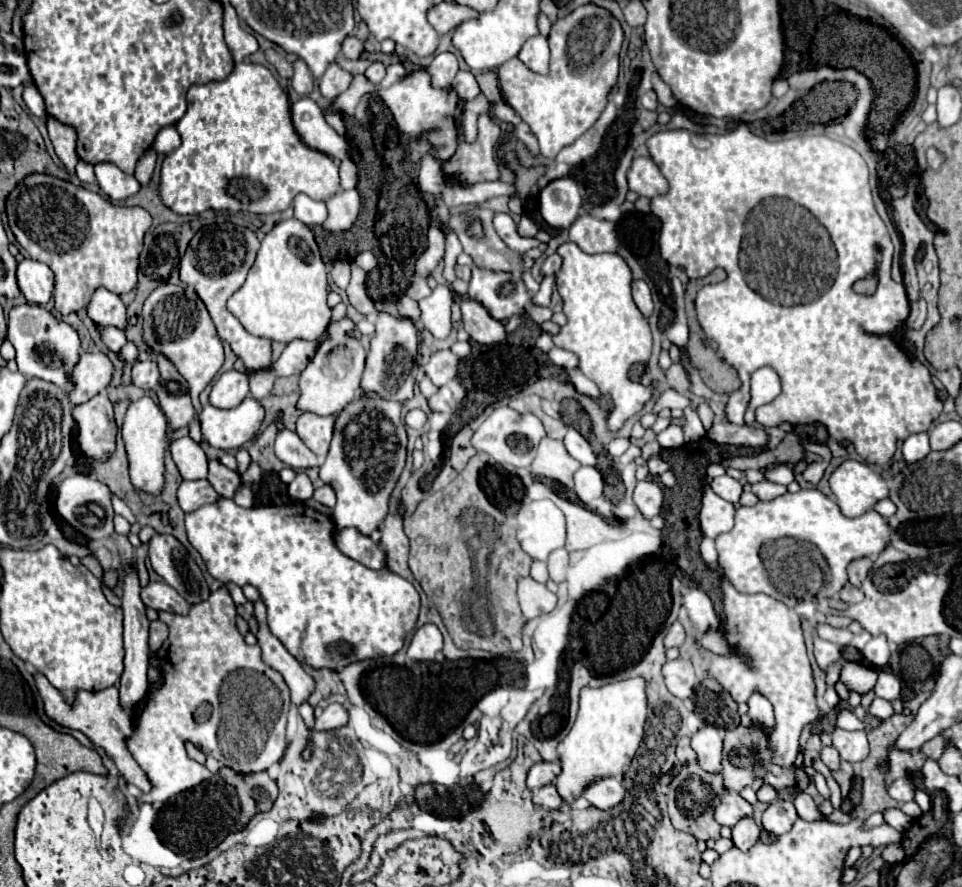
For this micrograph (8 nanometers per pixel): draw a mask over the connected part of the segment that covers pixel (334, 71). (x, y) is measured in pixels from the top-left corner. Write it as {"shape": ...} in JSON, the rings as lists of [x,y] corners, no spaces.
{"shape":[[[330,64],[328,70],[324,72],[322,80],[320,80],[320,92],[324,98],[334,100],[338,98],[352,82],[352,74],[342,70],[338,64]]]}

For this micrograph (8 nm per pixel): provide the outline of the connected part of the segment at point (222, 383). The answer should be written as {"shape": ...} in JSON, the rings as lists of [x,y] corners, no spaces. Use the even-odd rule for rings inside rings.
{"shape":[[[238,370],[224,372],[212,386],[210,404],[216,408],[238,406],[248,396],[248,374]]]}

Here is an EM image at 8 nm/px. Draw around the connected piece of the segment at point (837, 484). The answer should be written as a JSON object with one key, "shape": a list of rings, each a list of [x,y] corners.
{"shape":[[[858,460],[842,462],[830,476],[830,488],[842,514],[848,518],[858,518],[872,510],[878,500],[888,498],[884,478]]]}

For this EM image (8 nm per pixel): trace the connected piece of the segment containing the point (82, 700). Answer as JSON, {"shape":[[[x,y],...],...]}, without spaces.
{"shape":[[[36,672],[34,680],[36,680],[36,688],[38,688],[38,694],[40,694],[42,702],[44,702],[44,712],[46,712],[48,718],[52,718],[56,724],[60,724],[64,728],[80,730],[82,734],[86,734],[94,742],[94,746],[104,748],[104,752],[116,764],[116,768],[120,770],[120,774],[126,778],[128,784],[134,784],[142,792],[150,790],[148,778],[144,778],[144,772],[140,770],[140,766],[136,764],[136,760],[132,758],[132,754],[124,746],[124,738],[128,738],[128,734],[132,734],[132,716],[130,716],[128,710],[124,710],[120,706],[116,686],[112,686],[108,690],[98,690],[98,692],[84,692],[76,700],[76,706],[68,706],[64,702],[64,698],[60,698],[60,692],[44,678],[44,674]]]}

